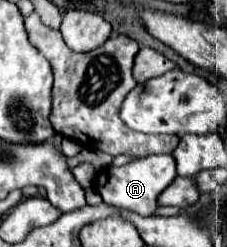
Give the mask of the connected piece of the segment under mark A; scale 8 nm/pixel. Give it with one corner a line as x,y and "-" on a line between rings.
155,154
147,158
133,160
125,166
109,166
99,172
97,176
97,190
103,196
103,202
121,210
135,212
139,216
155,216
159,208
159,196
161,192
175,180
175,160
169,154

